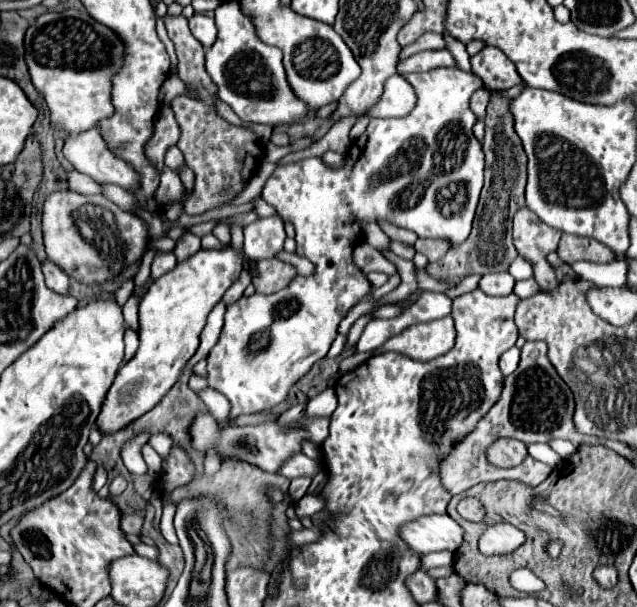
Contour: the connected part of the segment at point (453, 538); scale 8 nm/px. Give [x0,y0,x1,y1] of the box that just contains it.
[399,514,463,554]

